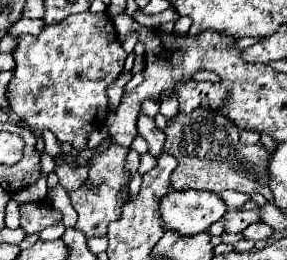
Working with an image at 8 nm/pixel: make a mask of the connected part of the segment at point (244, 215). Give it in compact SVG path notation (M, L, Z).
M228 209L222 215L222 223L224 223L224 231L228 233L240 233L244 231L244 227L248 227L250 223L258 221L258 209L254 211L242 211L242 209Z

